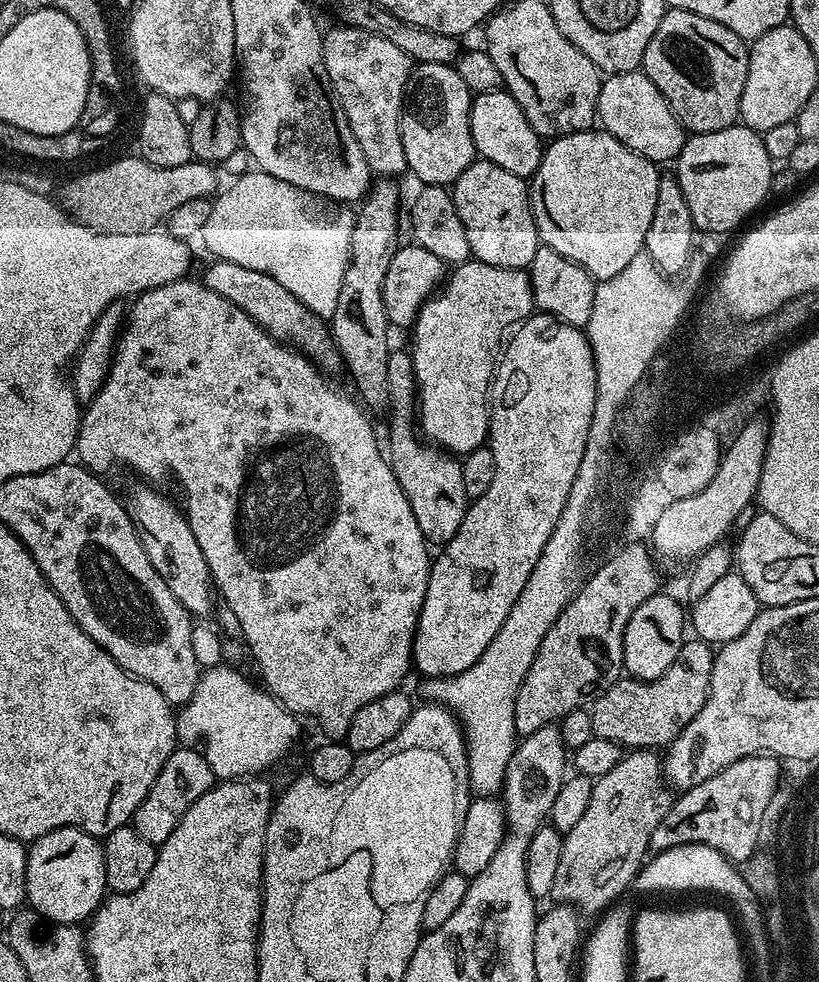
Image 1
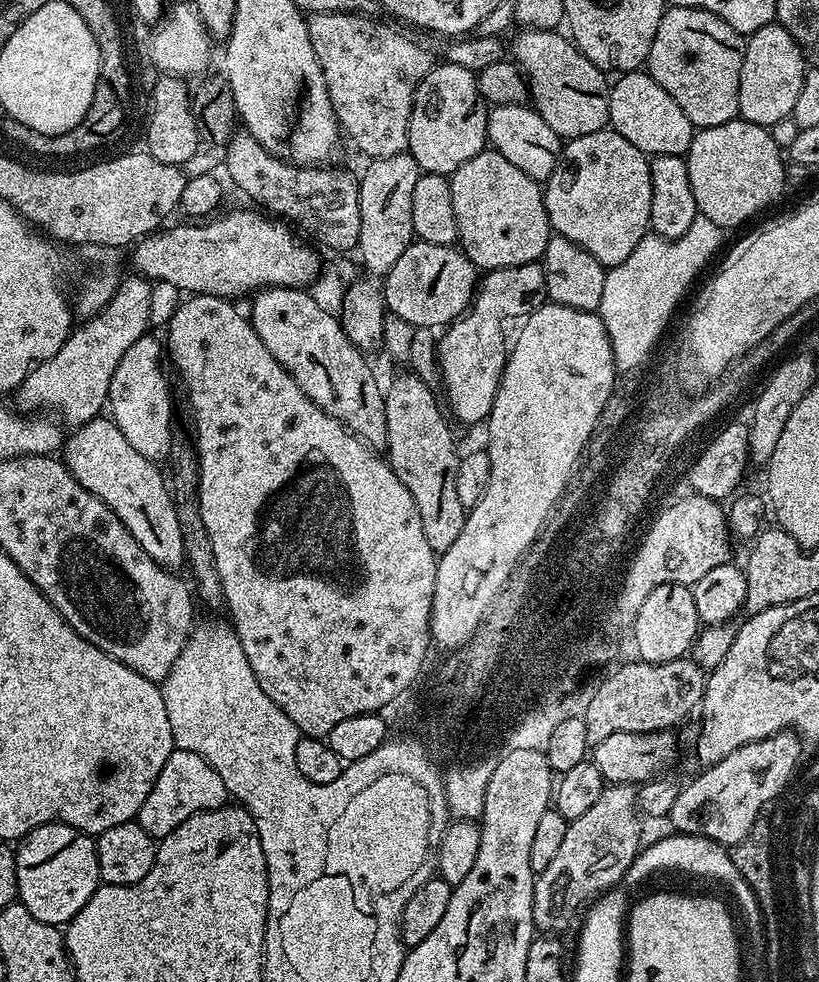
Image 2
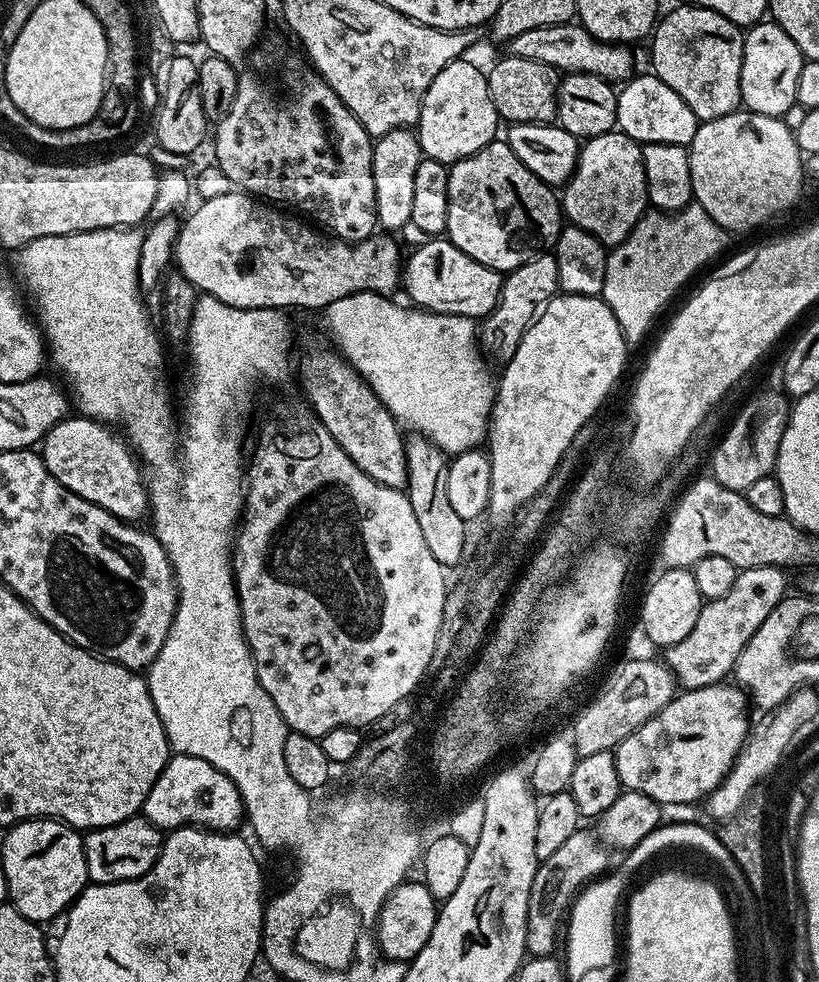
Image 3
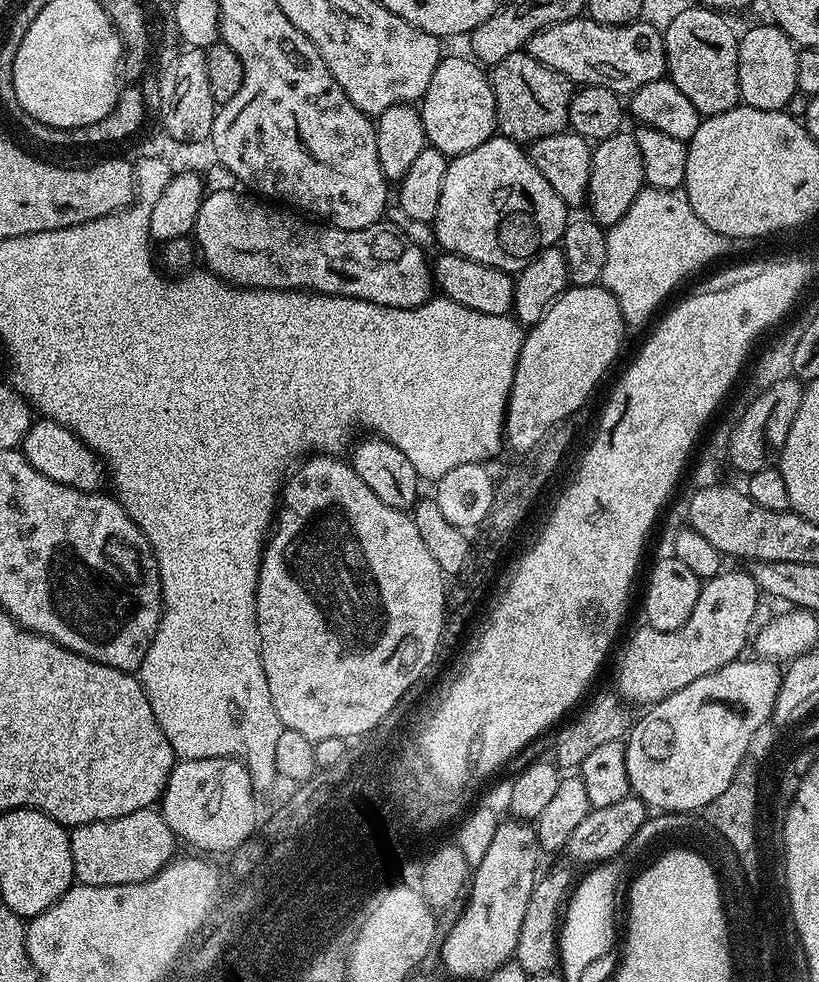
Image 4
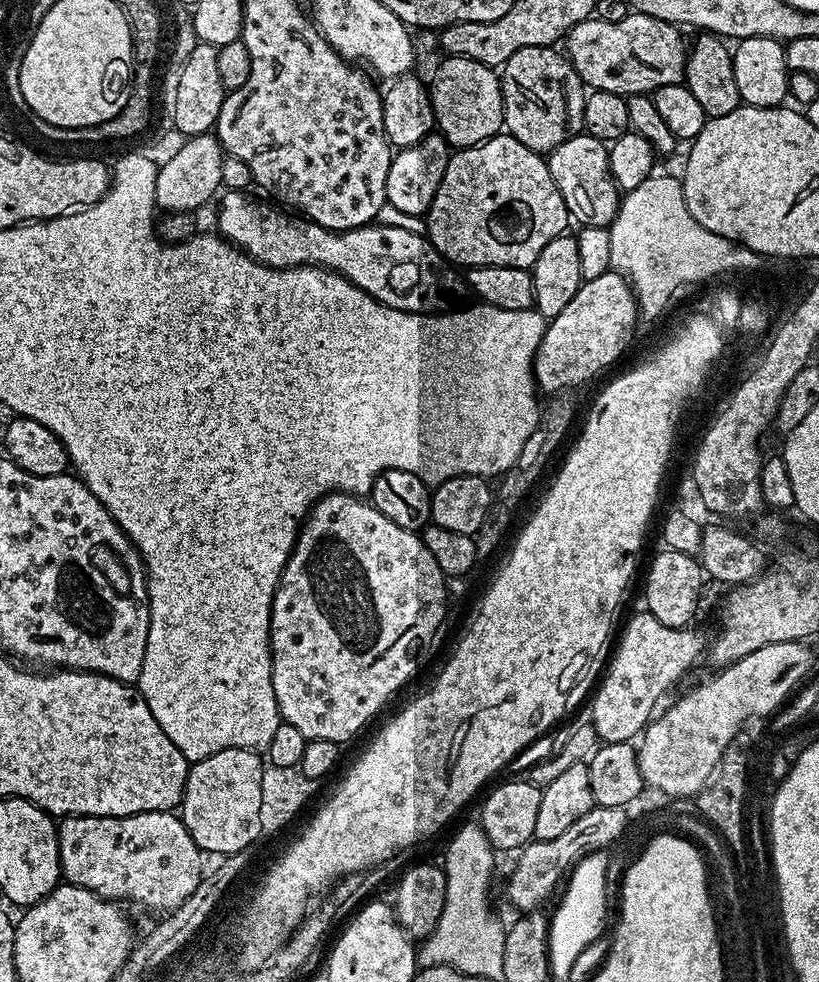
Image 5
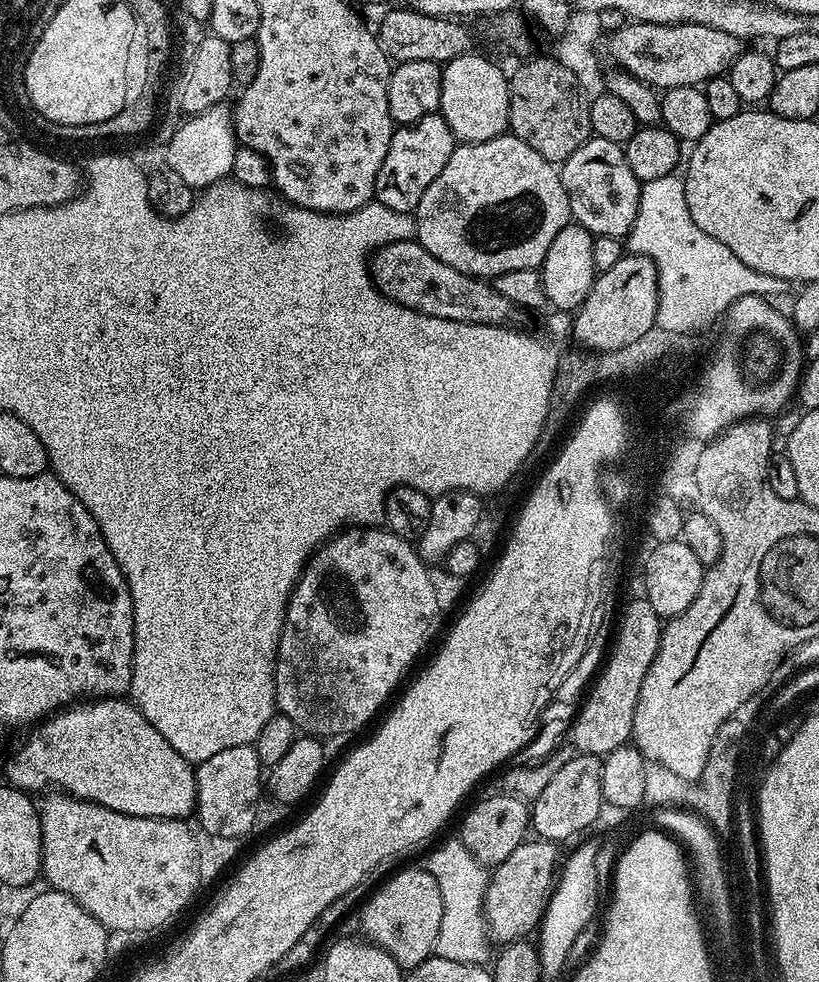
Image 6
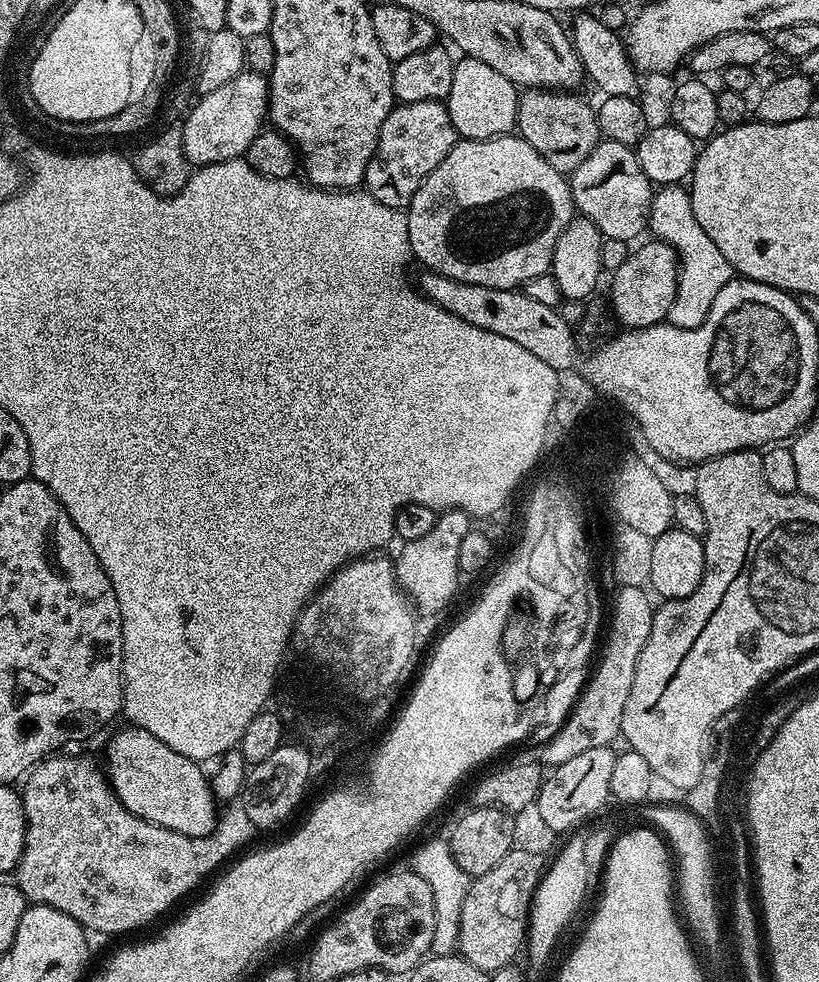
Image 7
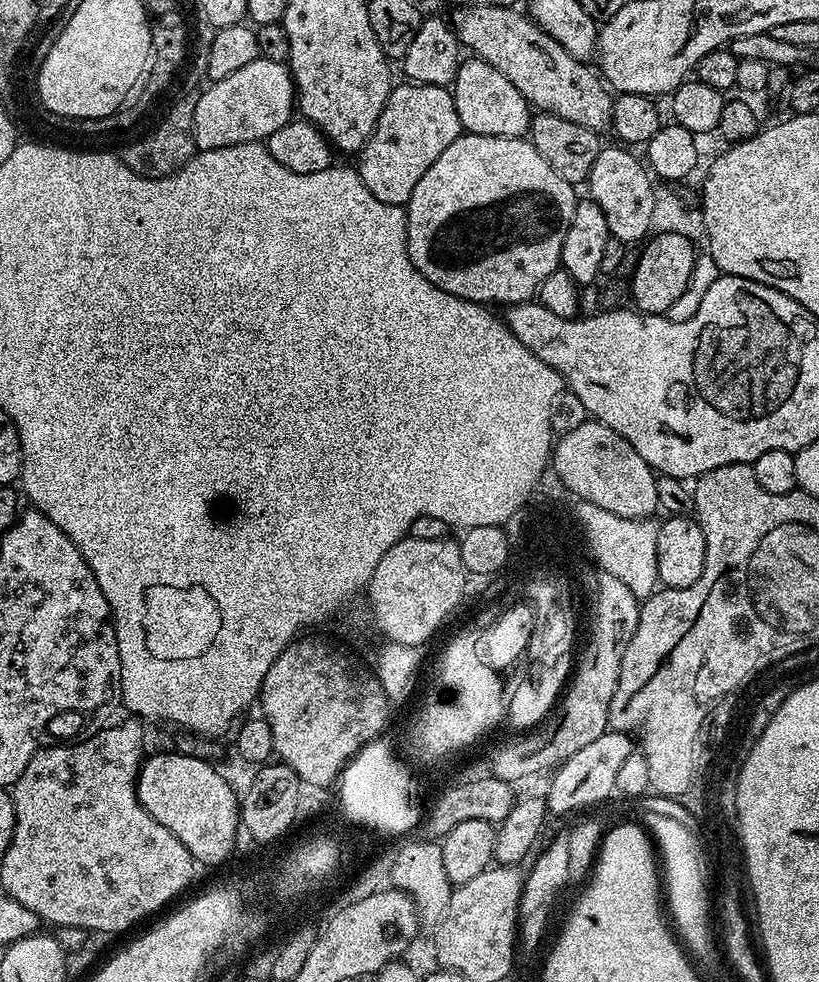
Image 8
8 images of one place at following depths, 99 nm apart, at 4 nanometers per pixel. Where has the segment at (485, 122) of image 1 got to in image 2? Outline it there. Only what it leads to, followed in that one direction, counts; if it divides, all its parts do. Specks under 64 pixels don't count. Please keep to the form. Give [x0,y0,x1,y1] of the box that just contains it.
[488,104,562,182]

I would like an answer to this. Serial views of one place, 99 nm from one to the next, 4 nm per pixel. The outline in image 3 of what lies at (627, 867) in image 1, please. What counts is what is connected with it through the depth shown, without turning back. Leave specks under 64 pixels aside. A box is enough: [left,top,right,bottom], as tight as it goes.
[526,830,609,957]

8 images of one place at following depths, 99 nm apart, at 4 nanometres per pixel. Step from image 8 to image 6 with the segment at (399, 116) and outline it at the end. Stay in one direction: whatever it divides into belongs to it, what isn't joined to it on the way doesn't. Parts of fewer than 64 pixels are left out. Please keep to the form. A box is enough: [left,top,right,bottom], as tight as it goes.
[375,114,457,213]

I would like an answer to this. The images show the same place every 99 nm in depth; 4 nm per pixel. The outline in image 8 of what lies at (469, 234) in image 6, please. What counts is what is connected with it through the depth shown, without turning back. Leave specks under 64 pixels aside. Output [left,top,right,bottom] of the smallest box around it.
[408,134,576,306]

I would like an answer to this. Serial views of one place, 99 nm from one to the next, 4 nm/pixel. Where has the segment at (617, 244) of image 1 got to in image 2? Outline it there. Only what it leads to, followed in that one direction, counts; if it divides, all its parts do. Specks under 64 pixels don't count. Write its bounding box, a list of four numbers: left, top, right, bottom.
[543,127,650,269]

